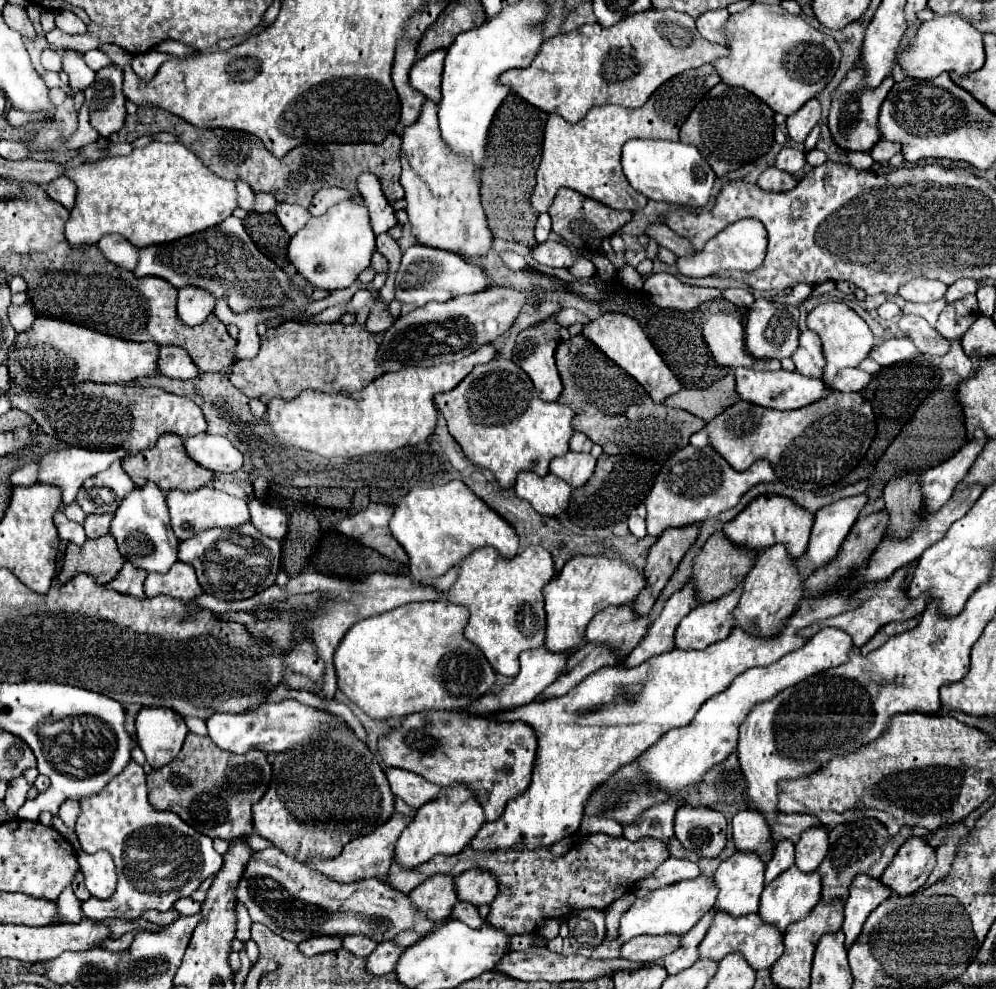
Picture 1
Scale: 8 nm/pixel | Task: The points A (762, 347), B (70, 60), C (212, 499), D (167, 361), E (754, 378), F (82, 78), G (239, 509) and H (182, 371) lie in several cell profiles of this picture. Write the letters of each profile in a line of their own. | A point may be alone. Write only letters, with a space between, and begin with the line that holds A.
A
B F
C G
D H
E

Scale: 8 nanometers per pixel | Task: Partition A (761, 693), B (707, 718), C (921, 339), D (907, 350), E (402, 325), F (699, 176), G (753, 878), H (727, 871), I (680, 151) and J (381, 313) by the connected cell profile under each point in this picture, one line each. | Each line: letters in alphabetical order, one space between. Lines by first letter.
A B
C
D
E
F I
G H
J

